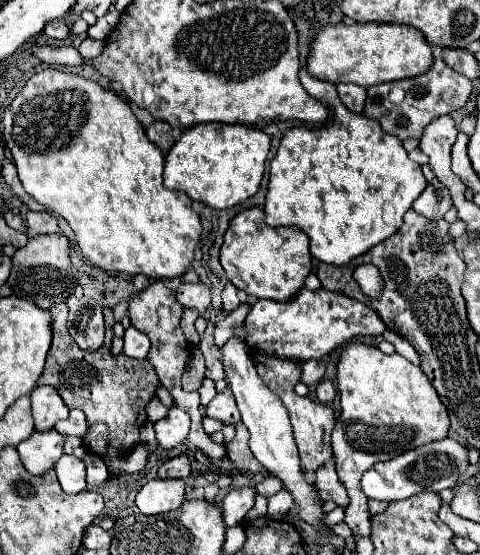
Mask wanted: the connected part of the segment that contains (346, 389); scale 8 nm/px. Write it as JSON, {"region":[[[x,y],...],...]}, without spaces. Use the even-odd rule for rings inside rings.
{"region":[[[348,344],[336,366],[336,382],[342,410],[332,432],[332,452],[336,472],[350,498],[346,524],[352,528],[354,536],[370,536],[372,514],[368,510],[368,498],[360,490],[362,474],[376,462],[390,460],[422,444],[446,438],[450,420],[420,366],[414,366],[400,354],[388,356],[374,346]],[[380,428],[386,432],[380,432]]]}

